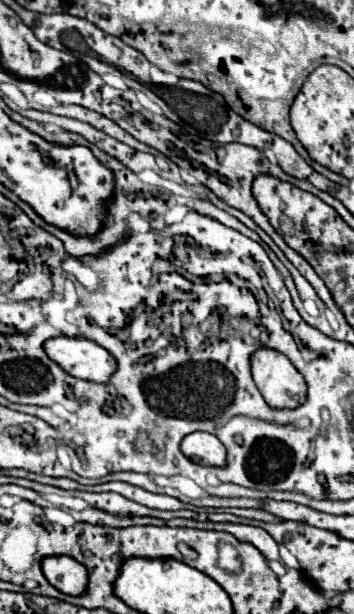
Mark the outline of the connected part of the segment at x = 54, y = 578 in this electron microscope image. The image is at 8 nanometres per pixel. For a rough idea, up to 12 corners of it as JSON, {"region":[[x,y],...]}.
{"region":[[45,556],[41,570],[51,586],[79,596],[87,570],[71,556]]}

